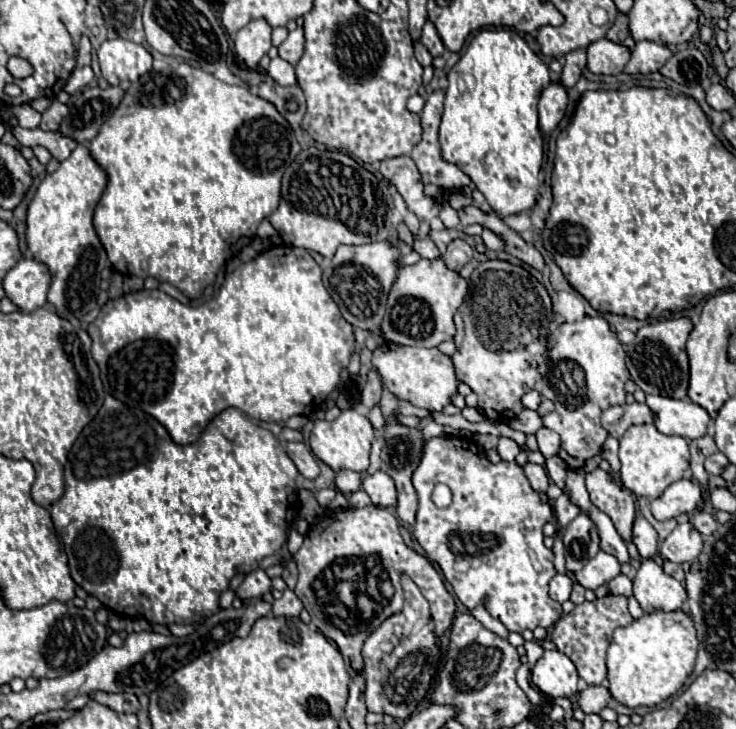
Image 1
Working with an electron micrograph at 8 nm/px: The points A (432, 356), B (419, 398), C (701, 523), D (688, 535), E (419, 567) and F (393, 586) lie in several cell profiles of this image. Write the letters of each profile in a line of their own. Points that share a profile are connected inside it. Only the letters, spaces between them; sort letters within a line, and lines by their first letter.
A B
C
D
E F

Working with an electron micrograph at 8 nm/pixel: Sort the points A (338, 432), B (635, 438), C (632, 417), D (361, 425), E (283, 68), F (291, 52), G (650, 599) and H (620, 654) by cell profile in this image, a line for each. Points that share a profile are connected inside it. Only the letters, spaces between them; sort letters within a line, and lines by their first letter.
A D
B
C
E
F
G
H

